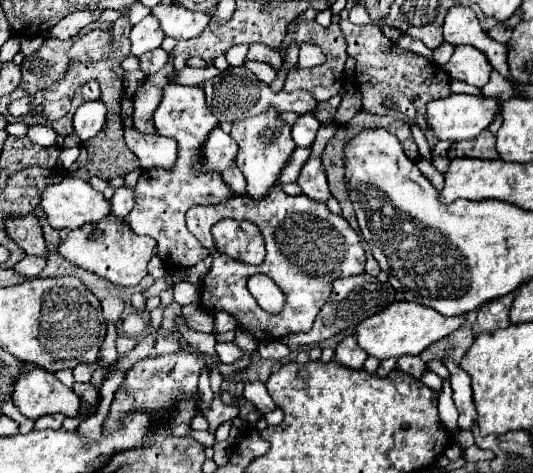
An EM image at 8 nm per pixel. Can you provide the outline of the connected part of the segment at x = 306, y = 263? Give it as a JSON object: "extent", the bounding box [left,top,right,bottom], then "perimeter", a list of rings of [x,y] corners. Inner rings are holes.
{"extent":[187,184,365,342],"perimeter":[[[277,184],[263,198],[233,196],[219,204],[193,206],[187,212],[187,228],[211,252],[213,258],[211,270],[201,280],[201,306],[209,312],[231,314],[241,328],[253,334],[259,342],[279,340],[291,332],[307,332],[313,326],[321,306],[327,302],[331,284],[341,276],[365,274],[365,250],[349,222],[341,214],[329,212],[323,202],[311,200],[303,194],[287,196]],[[221,218],[251,220],[261,228],[267,246],[267,258],[261,266],[245,266],[239,262],[229,262],[229,258],[219,258],[211,238],[211,226]],[[253,274],[267,274],[285,292],[287,302],[281,314],[269,314],[255,302],[247,290],[247,280]]]}

